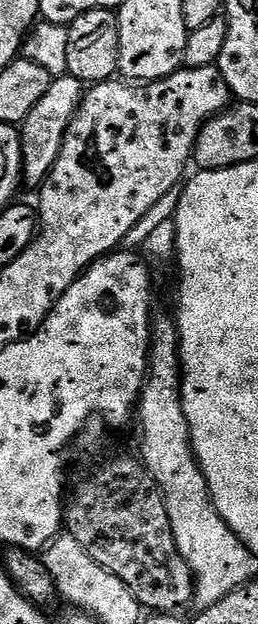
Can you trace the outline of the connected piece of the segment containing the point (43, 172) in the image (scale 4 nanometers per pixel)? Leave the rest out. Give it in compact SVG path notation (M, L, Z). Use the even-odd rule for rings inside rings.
M67 74L54 78L47 93L40 98L39 104L21 122L22 178L27 185L41 186L46 181L56 158L60 158L64 134L80 106L83 95L84 85L75 76Z

